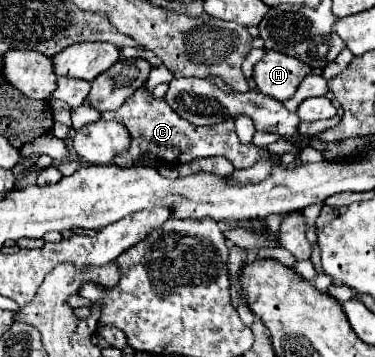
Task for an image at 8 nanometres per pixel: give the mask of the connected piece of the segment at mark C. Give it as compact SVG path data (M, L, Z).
M139 88L131 98L127 98L121 108L113 112L103 112L103 118L117 120L123 126L127 126L132 138L130 148L121 154L123 156L115 158L116 164L121 167L137 165L135 163L143 157L141 155L157 156L157 160L163 164L181 164L189 158L195 160L195 158L209 158L209 156L225 156L239 170L239 168L253 166L259 158L263 158L263 154L269 154L267 150L257 148L253 144L243 146L235 134L233 120L223 120L223 124L215 124L215 126L193 126L189 120L177 116L167 106L167 102L163 102L163 98L153 98L153 94L145 92L143 88Z

